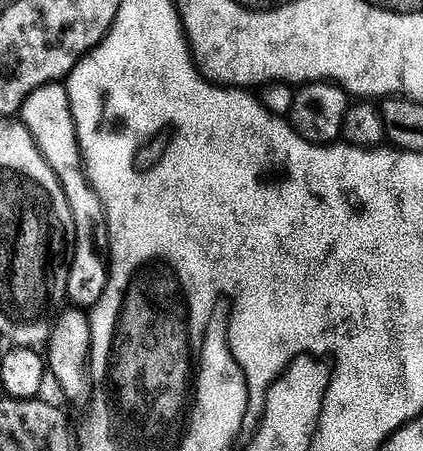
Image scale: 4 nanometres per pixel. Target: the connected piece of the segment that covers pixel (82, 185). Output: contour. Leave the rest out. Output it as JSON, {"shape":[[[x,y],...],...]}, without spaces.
{"shape":[[[55,82],[36,89],[22,105],[20,120],[30,131],[48,166],[62,184],[68,206],[72,210],[72,218],[76,222],[78,245],[70,261],[68,297],[71,301],[78,300],[76,304],[79,309],[92,310],[108,286],[110,269],[104,250],[110,247],[110,231],[106,229],[106,211],[102,199],[86,177],[82,151],[78,145],[78,131],[74,125],[74,115],[70,112],[70,96],[65,87]]]}

